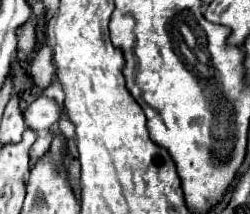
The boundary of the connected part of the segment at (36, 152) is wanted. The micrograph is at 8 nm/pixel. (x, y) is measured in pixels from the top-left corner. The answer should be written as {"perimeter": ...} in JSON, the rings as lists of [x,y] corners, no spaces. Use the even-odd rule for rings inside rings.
{"perimeter":[[[44,134],[44,136],[38,136],[38,140],[34,142],[34,146],[30,148],[30,164],[34,164],[50,146],[50,140],[52,140],[52,134]]]}

